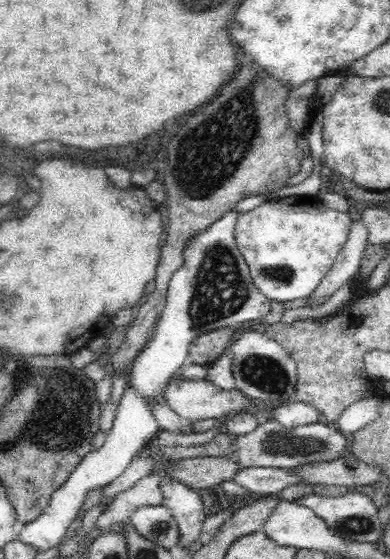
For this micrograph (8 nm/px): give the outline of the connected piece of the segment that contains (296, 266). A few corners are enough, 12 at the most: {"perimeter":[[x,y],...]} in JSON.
{"perimeter":[[314,196],[241,213],[233,231],[270,301],[308,298],[353,217]]}

